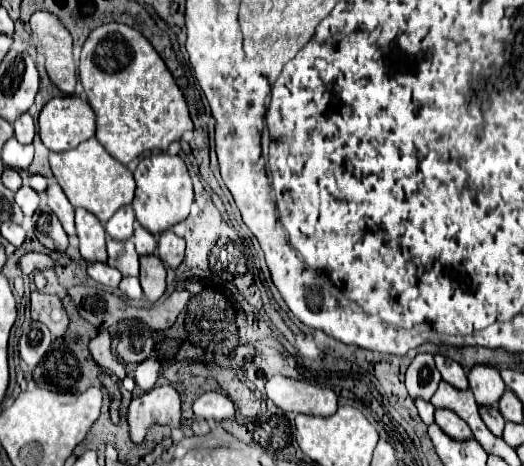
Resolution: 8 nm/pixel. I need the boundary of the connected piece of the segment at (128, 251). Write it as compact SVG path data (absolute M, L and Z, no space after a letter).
M107 239L107 253L109 253L109 265L119 269L123 275L139 275L139 255L135 251L135 243L131 239L127 241L115 241Z

